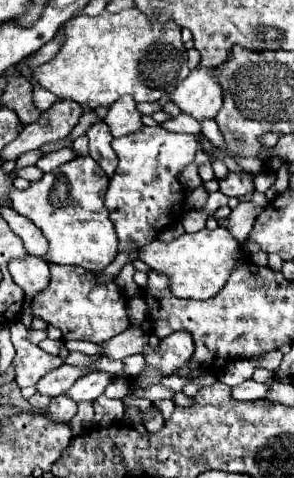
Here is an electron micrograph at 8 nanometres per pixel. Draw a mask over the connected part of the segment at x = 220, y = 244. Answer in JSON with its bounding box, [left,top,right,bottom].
[140,227,240,299]

